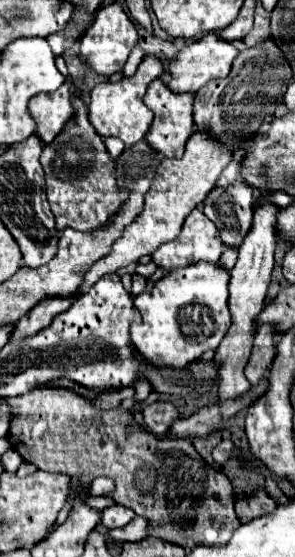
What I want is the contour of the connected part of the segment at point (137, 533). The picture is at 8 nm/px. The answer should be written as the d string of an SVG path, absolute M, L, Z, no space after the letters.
M136 515L126 527L120 529L112 529L108 531L112 539L116 541L140 541L144 537L148 537L148 519Z

